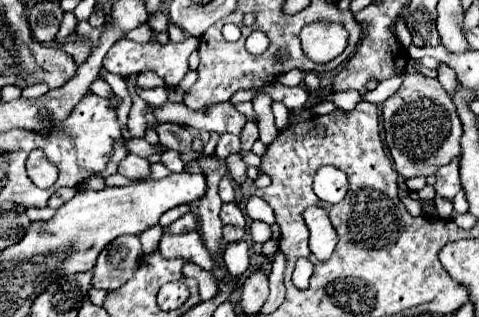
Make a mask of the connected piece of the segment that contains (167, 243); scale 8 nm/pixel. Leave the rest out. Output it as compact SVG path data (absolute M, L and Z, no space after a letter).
M191 231L191 233L163 233L161 237L161 243L159 243L159 249L167 255L167 257L185 257L189 261L193 261L195 265L199 265L201 269L207 269L207 271L215 271L215 275L219 279L225 279L227 277L227 271L221 267L215 265L215 261L211 259L211 253L203 247L203 241L201 241L201 235L199 231Z

